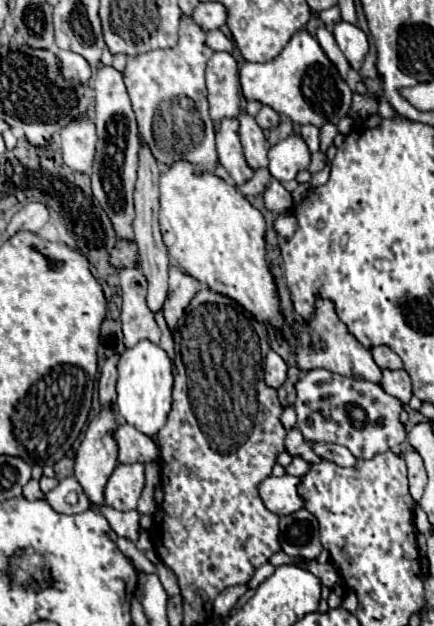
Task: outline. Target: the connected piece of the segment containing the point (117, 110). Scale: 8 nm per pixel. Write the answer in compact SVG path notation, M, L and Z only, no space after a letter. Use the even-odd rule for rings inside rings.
M100 65L94 77L94 91L96 91L96 111L94 111L94 125L98 131L98 145L96 157L92 167L92 193L98 199L104 213L114 227L118 239L132 241L132 221L134 221L134 185L136 185L136 169L138 169L138 127L136 117L126 93L126 85L122 81L122 73L114 67Z

